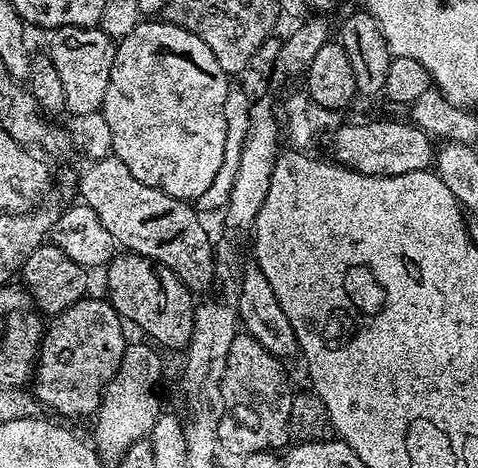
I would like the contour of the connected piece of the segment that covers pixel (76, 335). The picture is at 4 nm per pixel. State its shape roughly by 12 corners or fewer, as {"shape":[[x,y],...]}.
{"shape":[[109,299],[53,317],[32,391],[93,417],[128,343]]}

